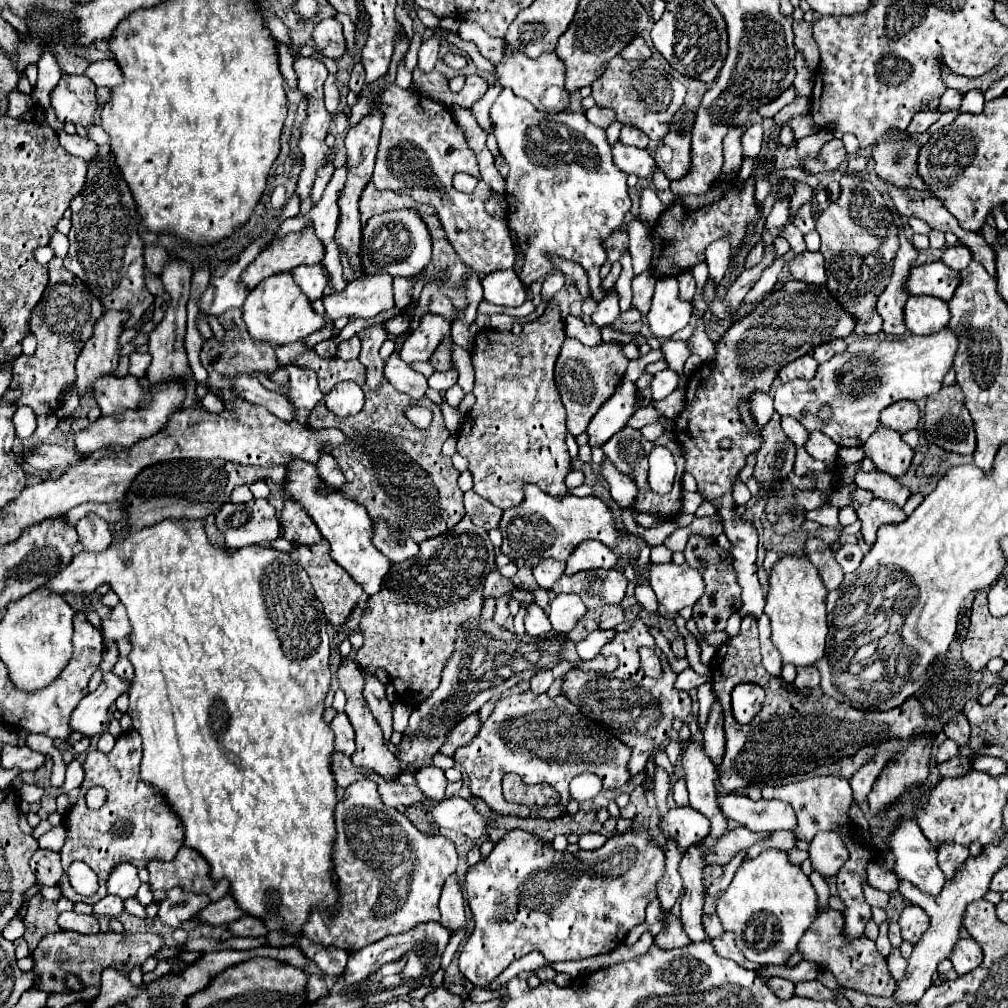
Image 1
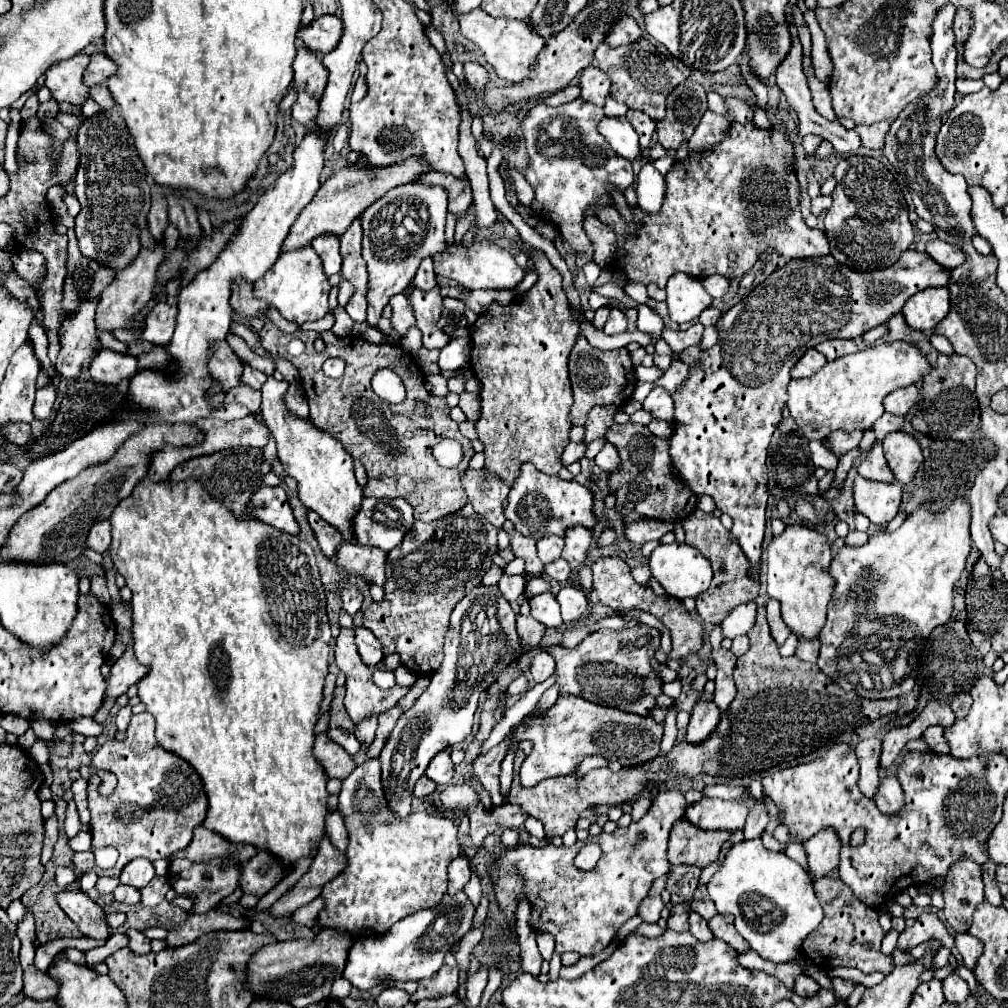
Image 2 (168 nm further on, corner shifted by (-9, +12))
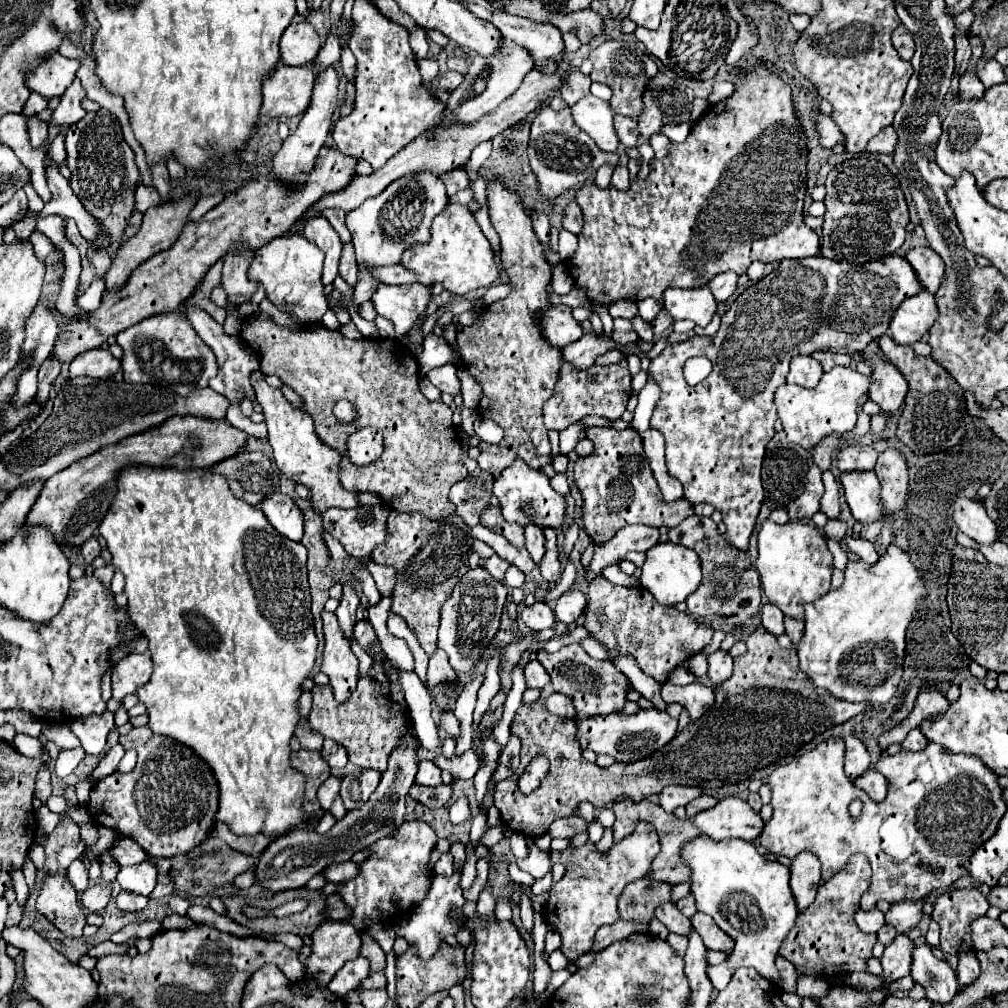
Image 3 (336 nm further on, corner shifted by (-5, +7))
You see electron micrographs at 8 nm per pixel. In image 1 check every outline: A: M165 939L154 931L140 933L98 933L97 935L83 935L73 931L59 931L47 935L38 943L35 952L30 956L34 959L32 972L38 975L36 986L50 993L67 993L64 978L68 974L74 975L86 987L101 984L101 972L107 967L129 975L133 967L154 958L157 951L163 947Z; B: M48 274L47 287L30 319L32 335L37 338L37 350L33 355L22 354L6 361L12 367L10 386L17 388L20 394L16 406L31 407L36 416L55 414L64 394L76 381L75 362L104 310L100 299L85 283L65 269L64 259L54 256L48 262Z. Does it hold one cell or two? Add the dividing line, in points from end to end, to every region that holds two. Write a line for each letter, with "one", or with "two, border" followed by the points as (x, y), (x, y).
A: one
B: one

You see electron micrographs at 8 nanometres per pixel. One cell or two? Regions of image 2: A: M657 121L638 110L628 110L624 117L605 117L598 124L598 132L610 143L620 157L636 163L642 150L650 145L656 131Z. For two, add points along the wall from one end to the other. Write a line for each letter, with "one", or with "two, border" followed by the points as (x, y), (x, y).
A: two, border (625, 118), (629, 120), (637, 133), (638, 141), (643, 149)

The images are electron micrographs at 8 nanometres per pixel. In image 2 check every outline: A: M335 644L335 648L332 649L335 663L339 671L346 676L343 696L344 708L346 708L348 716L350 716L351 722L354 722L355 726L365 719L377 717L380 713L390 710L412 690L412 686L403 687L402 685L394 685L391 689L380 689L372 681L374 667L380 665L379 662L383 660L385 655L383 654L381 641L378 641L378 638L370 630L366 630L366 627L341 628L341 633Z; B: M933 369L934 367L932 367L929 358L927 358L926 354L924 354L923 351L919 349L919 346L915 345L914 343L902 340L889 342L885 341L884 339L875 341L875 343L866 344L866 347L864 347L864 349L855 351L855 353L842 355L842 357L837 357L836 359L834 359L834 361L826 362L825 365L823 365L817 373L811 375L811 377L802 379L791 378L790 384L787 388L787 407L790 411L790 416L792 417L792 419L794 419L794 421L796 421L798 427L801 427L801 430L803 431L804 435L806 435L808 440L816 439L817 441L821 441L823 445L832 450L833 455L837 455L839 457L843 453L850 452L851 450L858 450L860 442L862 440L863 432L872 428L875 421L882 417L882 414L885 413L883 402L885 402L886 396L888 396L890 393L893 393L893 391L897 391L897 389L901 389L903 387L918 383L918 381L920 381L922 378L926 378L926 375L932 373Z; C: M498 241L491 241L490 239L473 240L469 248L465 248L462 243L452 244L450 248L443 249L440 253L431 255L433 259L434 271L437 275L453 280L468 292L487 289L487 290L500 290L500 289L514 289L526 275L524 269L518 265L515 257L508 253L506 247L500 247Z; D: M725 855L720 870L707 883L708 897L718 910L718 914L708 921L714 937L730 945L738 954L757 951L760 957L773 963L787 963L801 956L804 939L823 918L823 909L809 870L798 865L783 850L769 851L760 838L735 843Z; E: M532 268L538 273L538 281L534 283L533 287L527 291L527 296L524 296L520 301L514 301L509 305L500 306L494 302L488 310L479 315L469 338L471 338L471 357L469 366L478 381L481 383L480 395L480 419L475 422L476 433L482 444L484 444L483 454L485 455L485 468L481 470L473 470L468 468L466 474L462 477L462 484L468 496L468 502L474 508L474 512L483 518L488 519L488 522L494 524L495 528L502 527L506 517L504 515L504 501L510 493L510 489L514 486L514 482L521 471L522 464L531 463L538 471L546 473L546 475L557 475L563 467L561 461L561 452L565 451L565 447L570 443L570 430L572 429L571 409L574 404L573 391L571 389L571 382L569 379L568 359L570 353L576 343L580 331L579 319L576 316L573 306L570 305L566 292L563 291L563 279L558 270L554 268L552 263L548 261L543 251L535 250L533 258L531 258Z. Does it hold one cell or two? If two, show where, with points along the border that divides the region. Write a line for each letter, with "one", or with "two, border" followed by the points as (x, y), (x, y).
A: two, border (353, 629), (359, 657), (372, 670)
B: two, border (862, 432), (860, 430), (848, 432), (834, 429), (821, 441)
C: one
D: two, border (718, 914), (728, 914), (733, 919), (737, 932), (751, 949)
E: two, border (485, 469), (495, 474), (510, 488)

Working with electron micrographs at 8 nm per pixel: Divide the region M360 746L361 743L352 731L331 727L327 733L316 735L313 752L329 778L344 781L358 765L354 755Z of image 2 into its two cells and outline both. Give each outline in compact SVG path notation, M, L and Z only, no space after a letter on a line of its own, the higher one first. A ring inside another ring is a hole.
M331 727L327 730L327 735L331 741L338 743L350 755L354 756L360 749L361 743L358 742L356 735L352 731L347 731L341 727Z
M325 732L316 735L313 752L329 778L344 781L358 765L355 757L346 752L338 743L331 741Z

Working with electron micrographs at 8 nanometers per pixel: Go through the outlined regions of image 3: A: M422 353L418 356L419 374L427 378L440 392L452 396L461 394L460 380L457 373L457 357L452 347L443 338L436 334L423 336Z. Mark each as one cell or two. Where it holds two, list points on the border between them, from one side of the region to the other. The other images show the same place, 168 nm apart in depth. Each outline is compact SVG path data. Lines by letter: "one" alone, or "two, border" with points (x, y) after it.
A: two, border (457, 365), (447, 362), (431, 369), (426, 374)

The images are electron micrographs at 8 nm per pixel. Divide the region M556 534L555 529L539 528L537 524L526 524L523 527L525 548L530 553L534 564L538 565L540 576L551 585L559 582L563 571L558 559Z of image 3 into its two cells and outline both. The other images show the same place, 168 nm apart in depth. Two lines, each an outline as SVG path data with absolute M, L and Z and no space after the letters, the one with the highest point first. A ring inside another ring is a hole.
M526 524L523 527L523 539L526 550L530 553L530 557L534 564L539 565L545 553L545 538L542 528L539 528L537 524Z
M550 527L542 528L545 538L545 553L543 553L543 558L540 564L538 565L538 570L540 570L540 576L547 583L551 585L559 582L561 579L560 575L562 574L561 565L559 562L559 552L556 545L556 532L555 529Z

